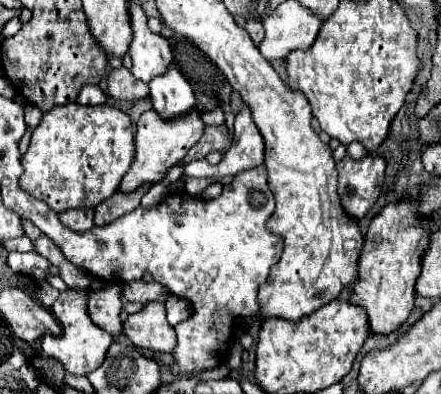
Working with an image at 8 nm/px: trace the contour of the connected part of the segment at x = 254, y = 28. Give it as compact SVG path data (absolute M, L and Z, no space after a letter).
M244 19L244 21L240 21L240 25L246 29L246 33L250 35L250 39L256 45L260 45L260 41L264 39L264 27L262 27L262 23L254 21L254 19Z

